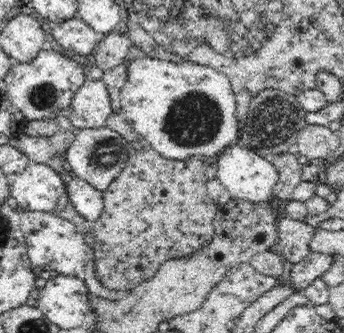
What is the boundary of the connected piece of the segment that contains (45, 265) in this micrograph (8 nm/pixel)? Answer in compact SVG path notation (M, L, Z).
M20 210L20 228L26 239L28 256L36 277L43 277L46 281L59 276L73 276L84 279L85 268L89 263L89 246L85 242L85 233L79 232L77 225L72 221L59 217L52 212Z

